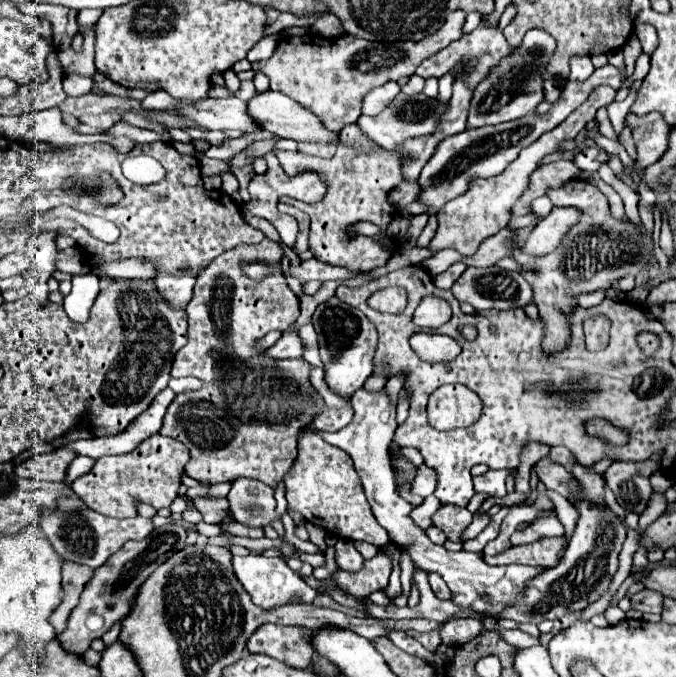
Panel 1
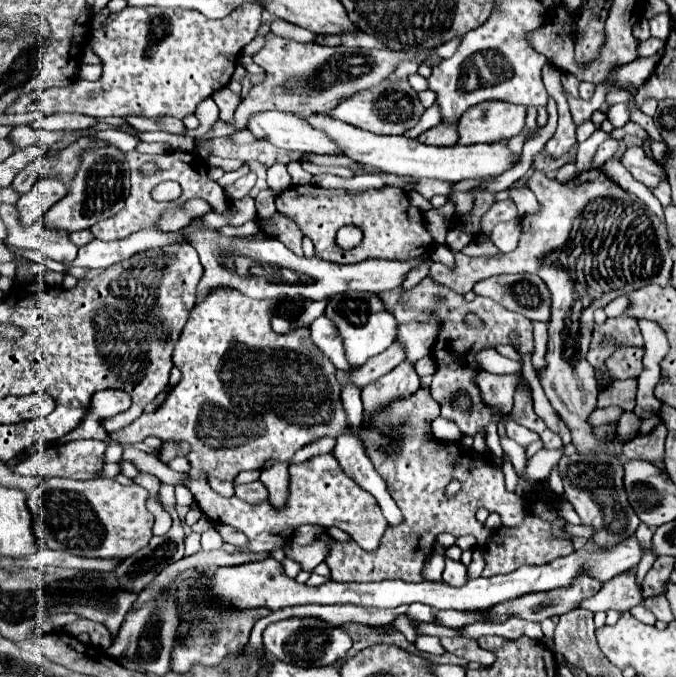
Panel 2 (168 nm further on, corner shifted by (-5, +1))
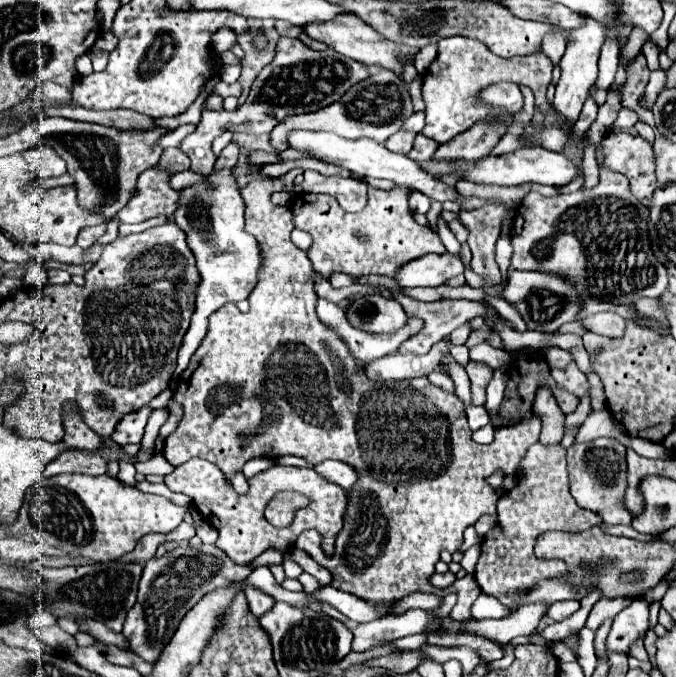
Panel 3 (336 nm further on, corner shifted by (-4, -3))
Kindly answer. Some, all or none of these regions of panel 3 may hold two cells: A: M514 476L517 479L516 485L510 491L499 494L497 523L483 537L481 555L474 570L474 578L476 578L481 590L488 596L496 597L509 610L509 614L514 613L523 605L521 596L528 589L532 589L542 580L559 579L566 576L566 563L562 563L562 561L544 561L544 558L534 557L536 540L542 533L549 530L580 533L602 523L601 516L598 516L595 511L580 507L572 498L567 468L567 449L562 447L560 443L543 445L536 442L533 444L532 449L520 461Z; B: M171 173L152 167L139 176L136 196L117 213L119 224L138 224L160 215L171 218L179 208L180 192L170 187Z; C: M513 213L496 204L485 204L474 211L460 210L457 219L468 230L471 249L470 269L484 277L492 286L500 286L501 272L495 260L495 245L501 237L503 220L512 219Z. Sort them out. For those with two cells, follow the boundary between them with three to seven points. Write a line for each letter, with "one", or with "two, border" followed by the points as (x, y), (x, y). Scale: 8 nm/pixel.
A: one
B: one
C: one

